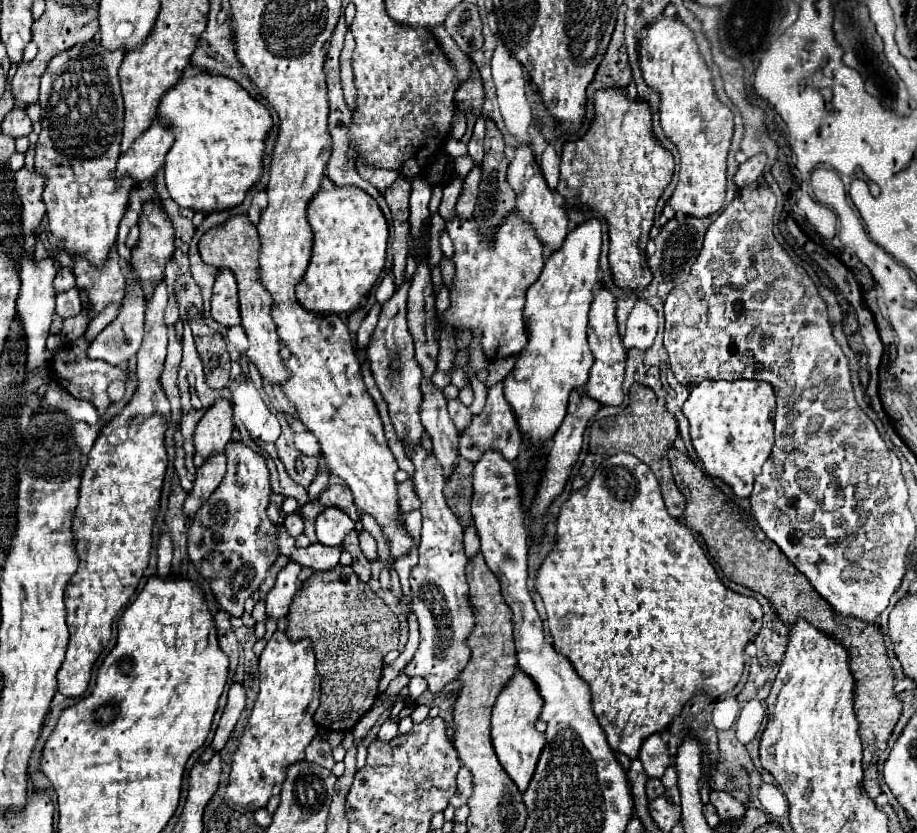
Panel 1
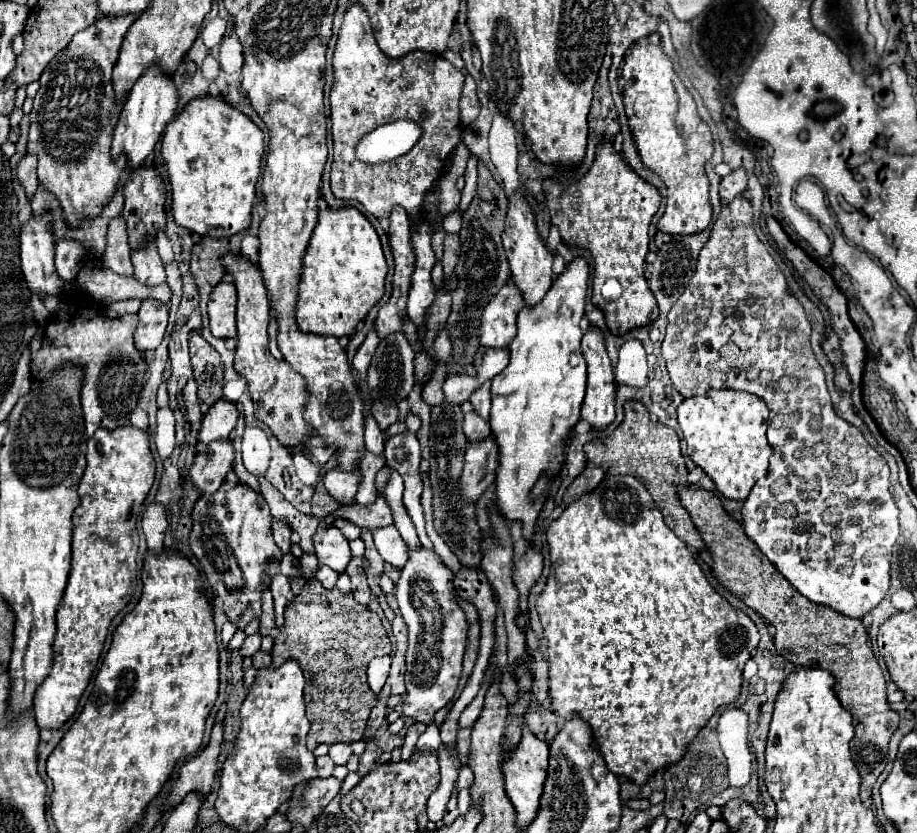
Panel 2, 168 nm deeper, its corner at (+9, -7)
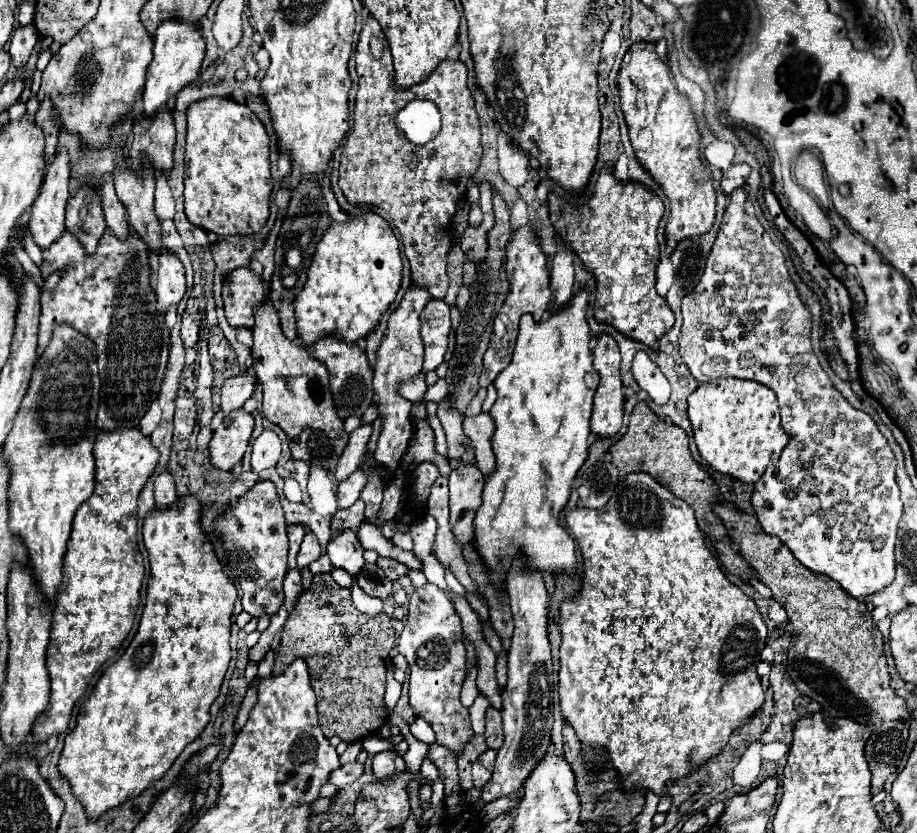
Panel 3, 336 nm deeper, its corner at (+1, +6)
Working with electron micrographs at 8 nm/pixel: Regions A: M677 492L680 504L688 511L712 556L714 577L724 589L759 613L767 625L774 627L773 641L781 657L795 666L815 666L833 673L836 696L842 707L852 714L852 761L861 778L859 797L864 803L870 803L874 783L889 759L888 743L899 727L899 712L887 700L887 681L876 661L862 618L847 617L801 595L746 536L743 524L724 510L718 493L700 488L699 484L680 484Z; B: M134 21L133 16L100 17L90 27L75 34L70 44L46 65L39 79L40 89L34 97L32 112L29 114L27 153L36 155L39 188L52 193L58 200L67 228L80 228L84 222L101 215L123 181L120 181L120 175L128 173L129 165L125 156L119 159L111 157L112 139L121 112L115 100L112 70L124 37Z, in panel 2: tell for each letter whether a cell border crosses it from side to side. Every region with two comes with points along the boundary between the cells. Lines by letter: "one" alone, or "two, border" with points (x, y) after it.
A: one
B: one

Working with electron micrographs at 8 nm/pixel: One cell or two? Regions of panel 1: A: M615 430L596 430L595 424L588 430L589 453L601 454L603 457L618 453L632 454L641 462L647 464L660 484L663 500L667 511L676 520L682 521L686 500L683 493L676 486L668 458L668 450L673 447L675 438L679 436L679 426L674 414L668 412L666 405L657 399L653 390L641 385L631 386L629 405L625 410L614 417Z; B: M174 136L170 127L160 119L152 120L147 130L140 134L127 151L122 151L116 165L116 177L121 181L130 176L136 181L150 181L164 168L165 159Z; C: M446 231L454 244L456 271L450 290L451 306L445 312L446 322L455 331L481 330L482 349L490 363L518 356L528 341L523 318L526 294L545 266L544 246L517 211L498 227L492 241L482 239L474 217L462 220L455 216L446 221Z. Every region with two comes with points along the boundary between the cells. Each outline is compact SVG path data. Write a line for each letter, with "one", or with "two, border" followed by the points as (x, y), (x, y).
A: one
B: one
C: one

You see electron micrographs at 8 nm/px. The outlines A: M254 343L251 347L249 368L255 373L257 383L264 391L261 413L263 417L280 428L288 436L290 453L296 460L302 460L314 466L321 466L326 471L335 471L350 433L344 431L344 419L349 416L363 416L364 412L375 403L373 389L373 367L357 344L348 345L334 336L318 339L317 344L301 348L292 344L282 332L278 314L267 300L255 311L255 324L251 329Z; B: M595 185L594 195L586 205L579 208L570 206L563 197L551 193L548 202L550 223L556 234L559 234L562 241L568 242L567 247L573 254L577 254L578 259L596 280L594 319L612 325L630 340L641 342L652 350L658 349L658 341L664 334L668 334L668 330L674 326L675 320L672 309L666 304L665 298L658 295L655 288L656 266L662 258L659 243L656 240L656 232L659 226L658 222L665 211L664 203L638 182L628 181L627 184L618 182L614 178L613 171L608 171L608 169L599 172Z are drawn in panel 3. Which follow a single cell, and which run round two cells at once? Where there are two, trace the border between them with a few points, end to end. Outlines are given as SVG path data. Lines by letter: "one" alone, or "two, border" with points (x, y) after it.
A: two, border (308, 348), (325, 365), (334, 409), (343, 419)
B: one

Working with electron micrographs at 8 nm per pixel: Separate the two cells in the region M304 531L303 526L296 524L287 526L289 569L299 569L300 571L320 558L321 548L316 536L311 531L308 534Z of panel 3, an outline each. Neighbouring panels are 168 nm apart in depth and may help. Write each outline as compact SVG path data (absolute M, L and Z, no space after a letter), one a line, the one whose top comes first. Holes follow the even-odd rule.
M296 524L287 526L287 536L289 541L289 554L287 562L289 569L297 569L297 554L302 545L304 535L304 527Z
M312 532L304 535L302 545L297 554L297 569L302 570L310 566L314 560L318 560L321 555L321 548L318 540Z

